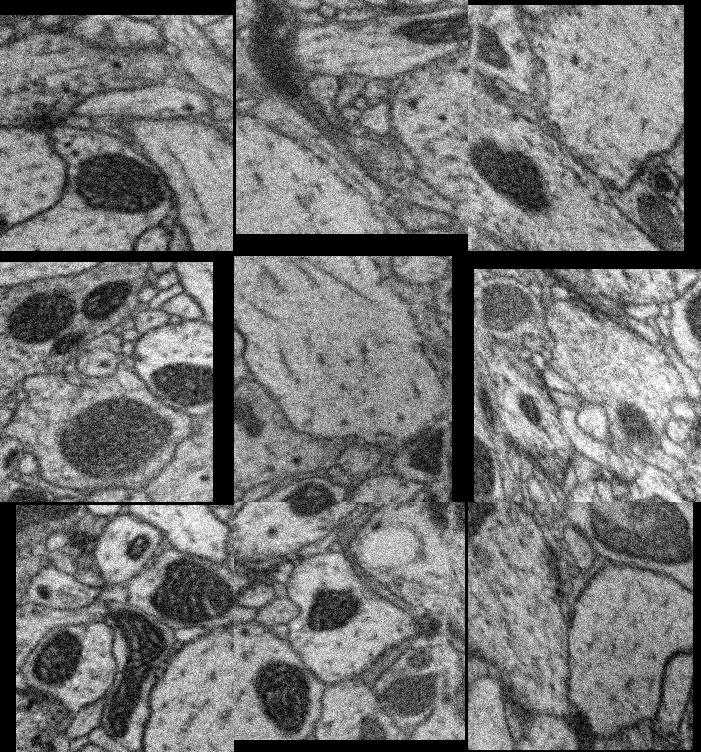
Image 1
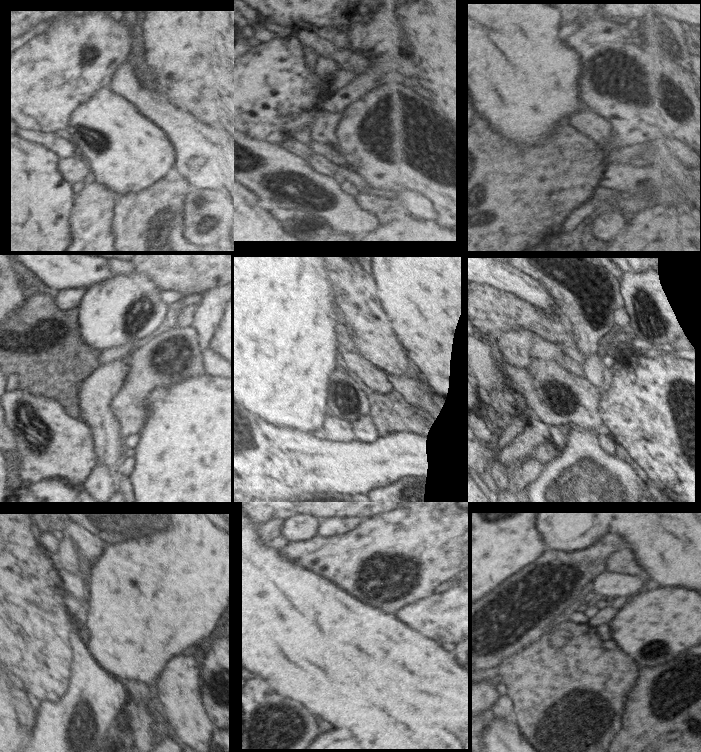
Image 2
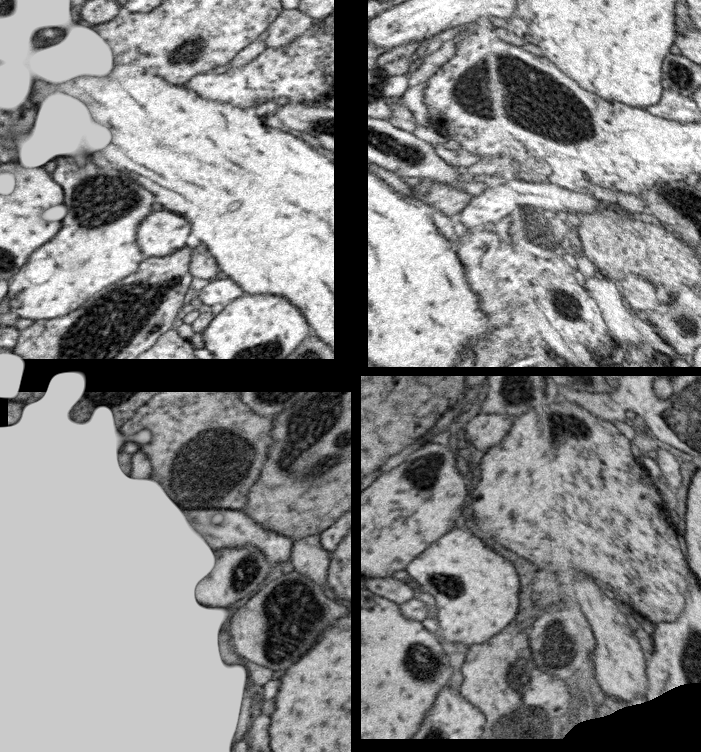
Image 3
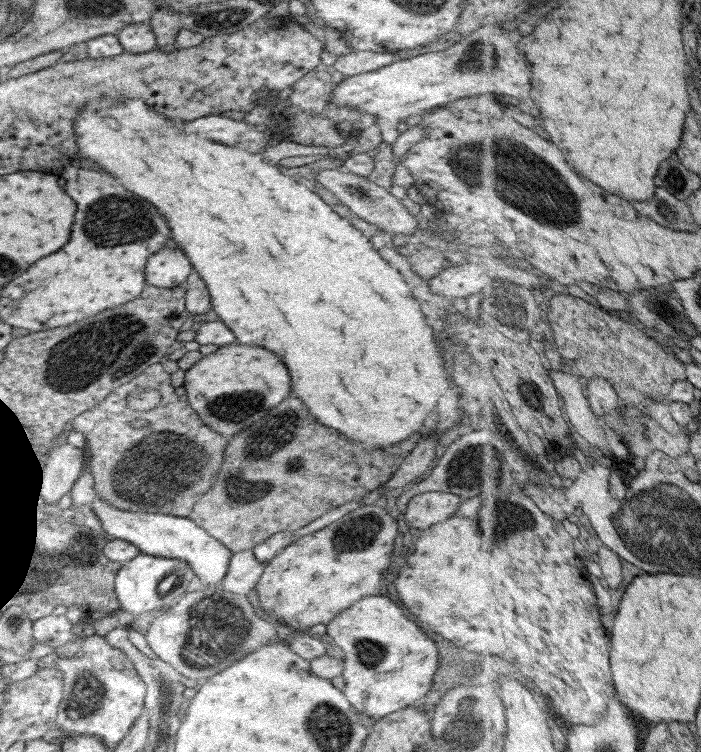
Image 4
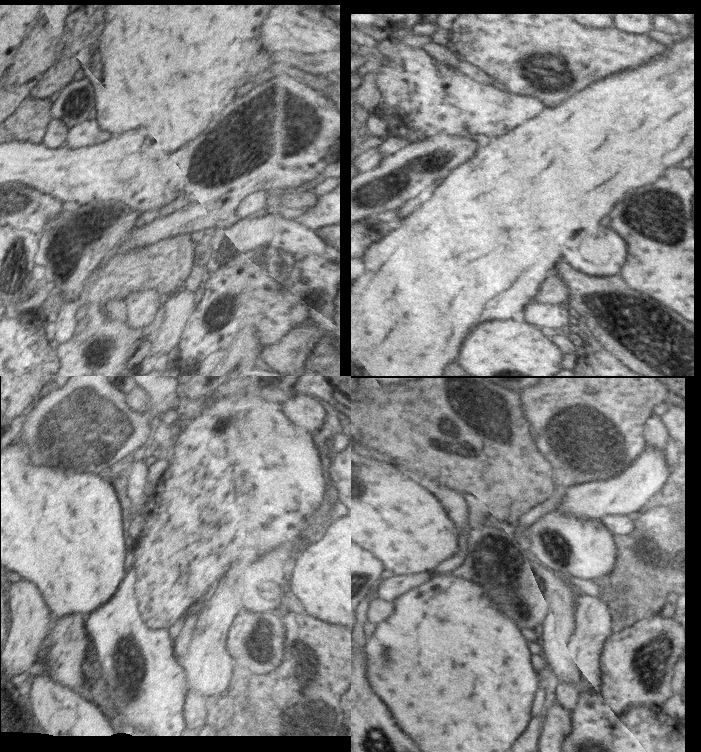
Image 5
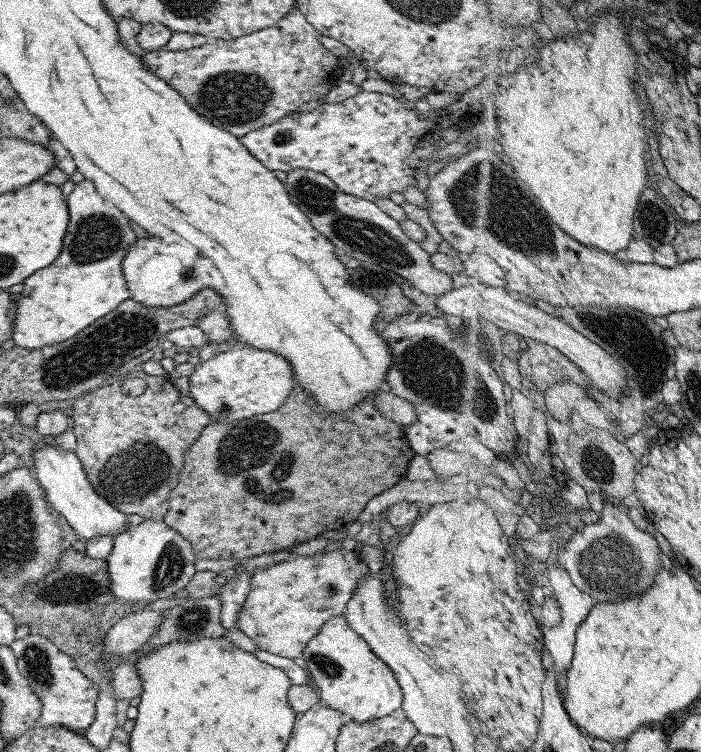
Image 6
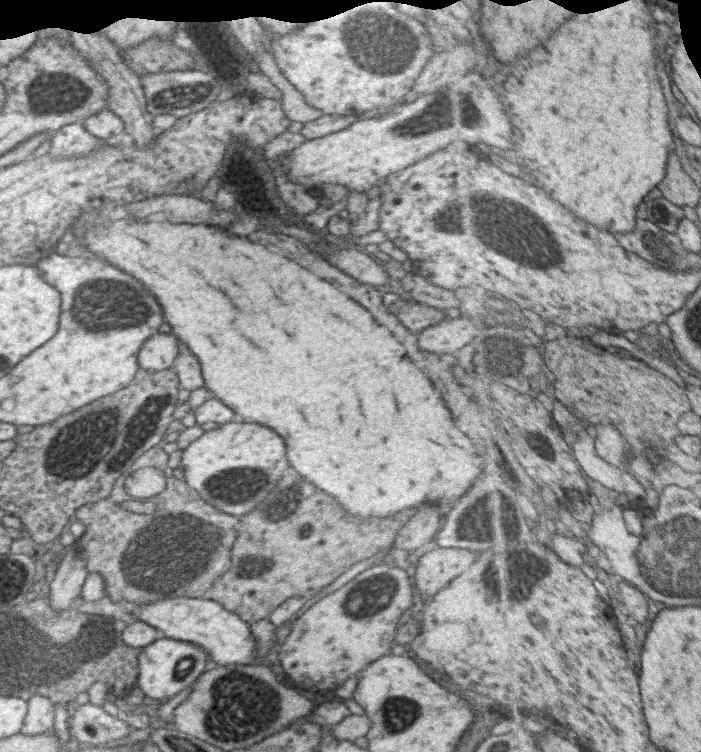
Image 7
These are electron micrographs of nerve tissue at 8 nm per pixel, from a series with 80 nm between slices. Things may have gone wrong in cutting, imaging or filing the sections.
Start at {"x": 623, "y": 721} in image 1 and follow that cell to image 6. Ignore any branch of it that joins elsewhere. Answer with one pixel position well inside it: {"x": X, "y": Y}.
{"x": 635, "y": 662}

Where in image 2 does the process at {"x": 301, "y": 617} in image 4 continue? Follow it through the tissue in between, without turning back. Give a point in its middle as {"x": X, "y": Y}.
{"x": 43, "y": 82}

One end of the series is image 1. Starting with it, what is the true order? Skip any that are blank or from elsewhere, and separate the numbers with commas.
1, 7, 4, 3, 5, 2, 6

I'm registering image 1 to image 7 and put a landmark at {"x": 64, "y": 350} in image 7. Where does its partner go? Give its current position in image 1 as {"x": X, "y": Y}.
{"x": 63, "y": 221}

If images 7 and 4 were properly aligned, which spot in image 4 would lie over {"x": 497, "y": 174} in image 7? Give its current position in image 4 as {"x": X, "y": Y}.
{"x": 521, "y": 128}

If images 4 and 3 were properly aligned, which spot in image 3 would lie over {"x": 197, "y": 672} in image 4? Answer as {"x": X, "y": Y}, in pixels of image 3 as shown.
{"x": 280, "y": 663}

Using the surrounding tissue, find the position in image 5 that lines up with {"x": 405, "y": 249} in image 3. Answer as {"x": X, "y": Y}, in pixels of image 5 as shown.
{"x": 390, "y": 284}

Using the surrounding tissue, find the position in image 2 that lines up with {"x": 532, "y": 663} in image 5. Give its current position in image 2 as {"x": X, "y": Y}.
{"x": 135, "y": 467}

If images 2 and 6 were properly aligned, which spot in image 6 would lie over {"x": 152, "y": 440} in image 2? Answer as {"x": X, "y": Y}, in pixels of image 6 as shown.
{"x": 157, "y": 705}

